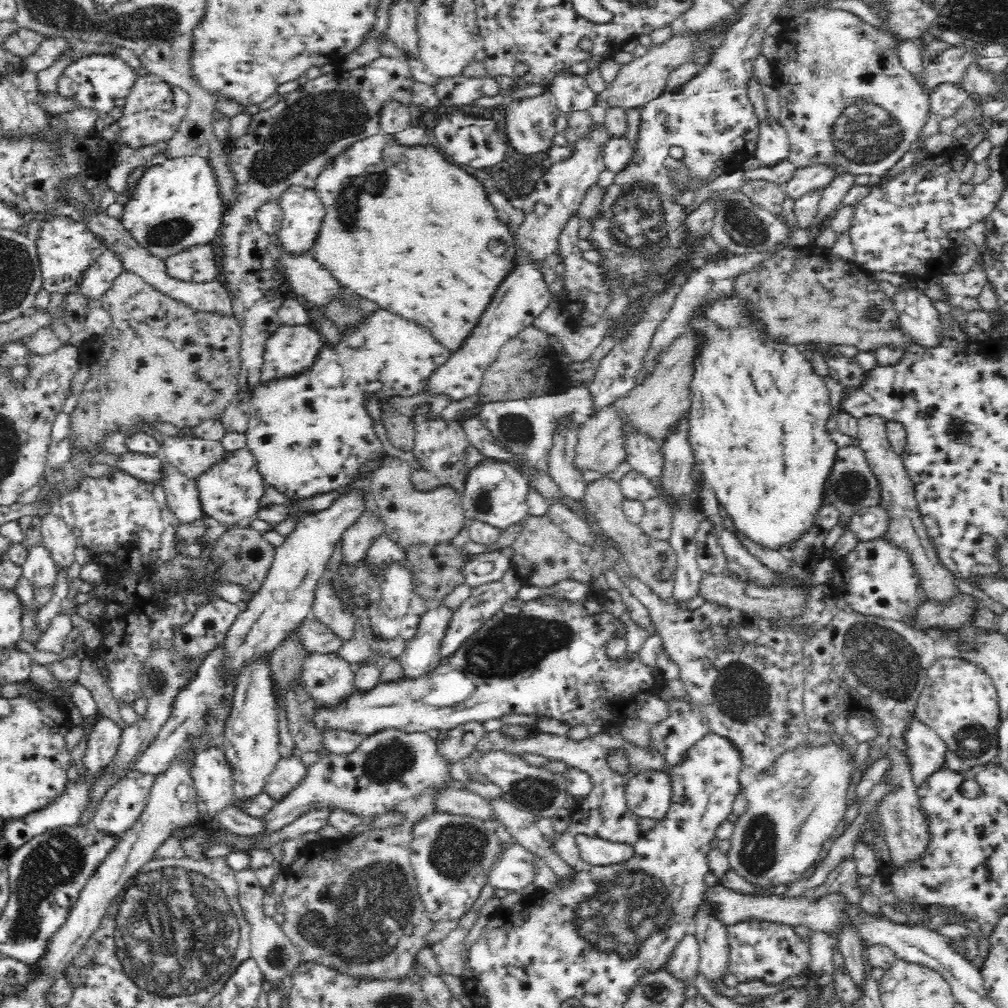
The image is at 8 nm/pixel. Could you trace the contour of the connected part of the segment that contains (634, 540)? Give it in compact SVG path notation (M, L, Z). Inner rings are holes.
M606 476L587 484L586 505L593 514L596 514L599 530L604 532L606 536L614 538L616 546L622 554L621 558L630 567L634 576L649 586L650 590L663 601L672 601L677 567L676 551L669 541L651 538L645 535L638 526L628 522L623 511L625 500L619 482L614 482Z

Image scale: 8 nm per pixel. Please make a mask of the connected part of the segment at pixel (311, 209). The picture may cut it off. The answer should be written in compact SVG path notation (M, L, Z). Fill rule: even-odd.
M292 184L292 186L284 188L284 192L280 194L277 203L283 210L284 218L276 235L283 244L285 251L289 252L289 254L310 252L325 216L325 206L320 200L318 193L314 188Z

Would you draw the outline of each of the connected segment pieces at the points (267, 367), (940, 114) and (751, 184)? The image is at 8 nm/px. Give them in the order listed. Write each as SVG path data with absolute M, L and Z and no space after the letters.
M282 324L267 340L261 383L308 370L322 346L322 338L316 328Z
M954 83L939 84L929 93L931 111L936 119L952 118L969 98L970 94L964 87Z
M754 179L745 181L740 189L754 204L759 204L768 212L780 217L782 200L786 198L786 193L780 188L779 184L764 179Z

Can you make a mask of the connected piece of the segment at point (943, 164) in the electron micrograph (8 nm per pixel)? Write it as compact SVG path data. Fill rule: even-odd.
M950 146L944 152L934 155L932 153L926 152L924 158L921 159L919 164L913 163L908 166L906 170L902 170L902 172L898 172L898 174L894 174L894 176L885 176L881 179L877 179L877 183L872 185L870 188L870 192L868 192L868 196L865 196L860 202L855 206L854 214L850 220L849 226L849 235L851 236L852 242L854 243L855 248L855 258L857 266L860 266L866 272L870 274L882 274L883 272L888 272L892 274L900 274L902 277L906 278L914 278L918 281L922 282L923 280L933 281L936 280L940 275L946 274L950 272L952 268L952 263L954 258L956 258L958 254L958 245L956 244L956 240L952 240L950 238L950 232L954 232L956 230L966 230L966 228L972 226L979 221L985 220L985 218L994 210L996 203L1000 200L1002 193L1005 189L1004 179L1002 174L999 172L992 172L991 176L986 179L986 182L982 184L977 184L976 189L968 198L962 198L960 192L958 192L958 188L960 188L960 182L958 182L958 176L961 176L960 172L964 170L964 166L966 166L966 161L971 157L970 154L966 154L965 152L960 152L958 148L955 146Z

